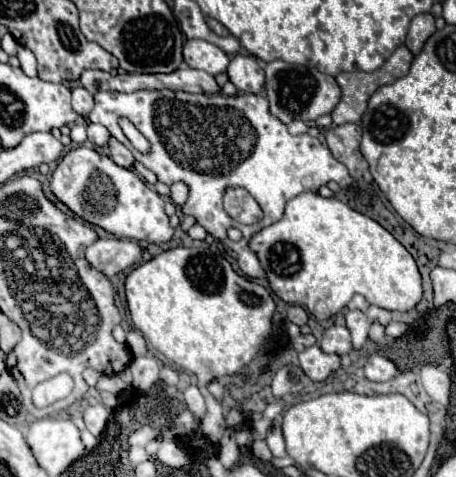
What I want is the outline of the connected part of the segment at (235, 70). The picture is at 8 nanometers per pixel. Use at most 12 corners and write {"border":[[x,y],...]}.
{"border":[[234,55],[226,73],[240,93],[260,93],[264,71]]}

